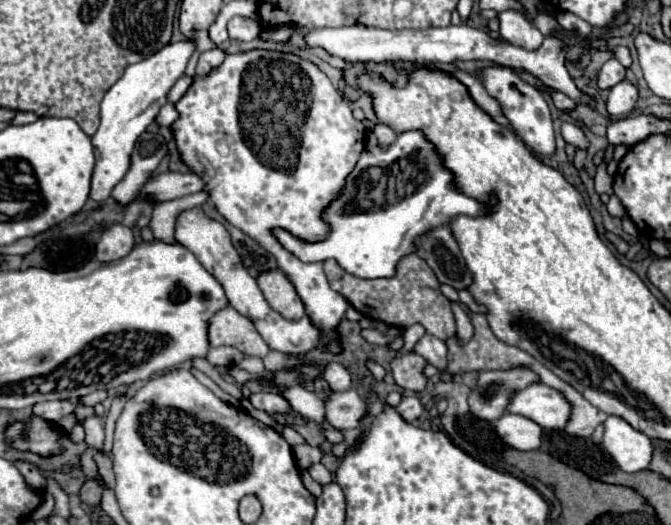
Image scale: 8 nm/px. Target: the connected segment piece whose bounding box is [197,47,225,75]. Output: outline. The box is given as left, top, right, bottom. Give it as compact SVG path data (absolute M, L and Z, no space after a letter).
M219 47L205 51L205 53L203 53L201 73L197 73L197 75L205 75L205 73L209 73L213 67L221 65L221 61L223 61L223 59L225 59L225 51L223 51L223 49L219 49Z

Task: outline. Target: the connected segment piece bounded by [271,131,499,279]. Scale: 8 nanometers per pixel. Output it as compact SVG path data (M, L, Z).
M421 131L399 133L395 143L391 143L387 147L379 147L379 145L377 147L367 147L361 153L359 159L361 161L357 161L355 169L345 179L345 187L343 187L341 195L337 199L333 199L321 213L323 221L331 227L329 235L323 241L311 243L311 241L303 241L299 237L293 237L285 229L279 229L279 227L271 229L273 237L283 245L283 249L291 251L303 263L317 263L317 261L323 263L327 259L335 259L341 269L345 269L347 273L351 273L355 277L361 277L361 279L391 279L393 273L397 273L397 263L405 255L417 251L417 241L421 237L425 237L433 229L449 225L457 215L469 215L469 217L487 215L499 203L495 193L489 195L489 199L491 199L489 203L477 201L477 199L467 197L465 193L461 193L455 185L453 173L443 165L441 153L437 153L435 145Z

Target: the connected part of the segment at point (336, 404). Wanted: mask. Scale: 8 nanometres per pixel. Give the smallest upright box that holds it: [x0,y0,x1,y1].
[325,387,367,431]

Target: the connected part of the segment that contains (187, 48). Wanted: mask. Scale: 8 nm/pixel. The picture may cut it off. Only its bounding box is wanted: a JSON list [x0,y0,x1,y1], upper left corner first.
[91,39,195,203]

